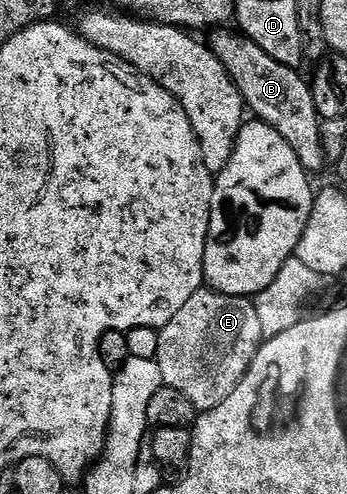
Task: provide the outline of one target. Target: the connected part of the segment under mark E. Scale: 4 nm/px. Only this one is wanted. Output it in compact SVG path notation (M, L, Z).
M210 287L199 288L158 334L155 361L161 367L163 383L181 391L199 413L233 395L233 387L241 383L265 340L252 298L230 297Z

